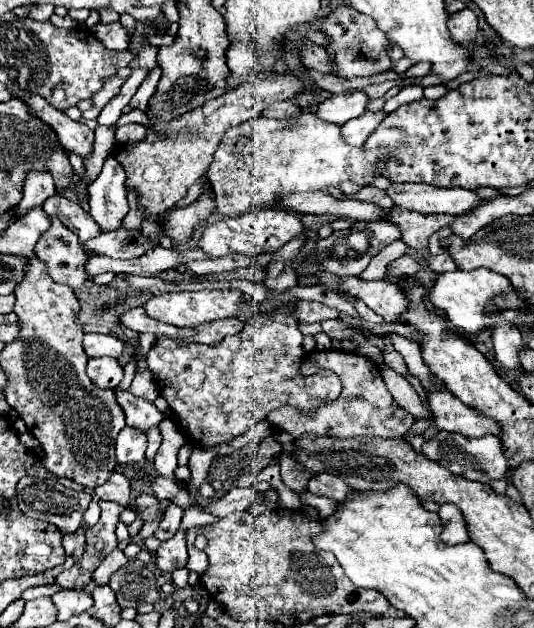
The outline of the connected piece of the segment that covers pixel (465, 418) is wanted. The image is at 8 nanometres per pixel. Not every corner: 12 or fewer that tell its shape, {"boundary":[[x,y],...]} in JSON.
{"boundary":[[450,391],[428,393],[438,429],[500,435],[500,425]]}

